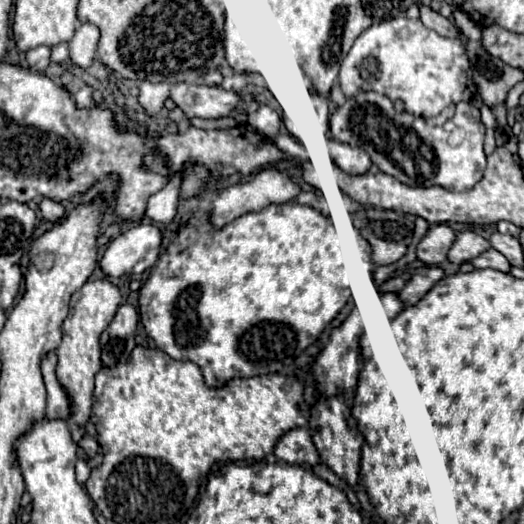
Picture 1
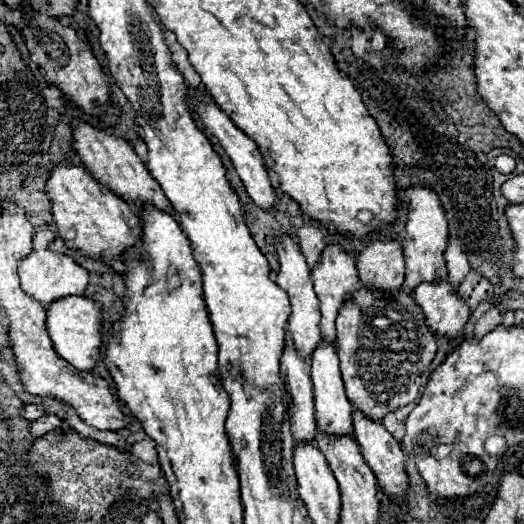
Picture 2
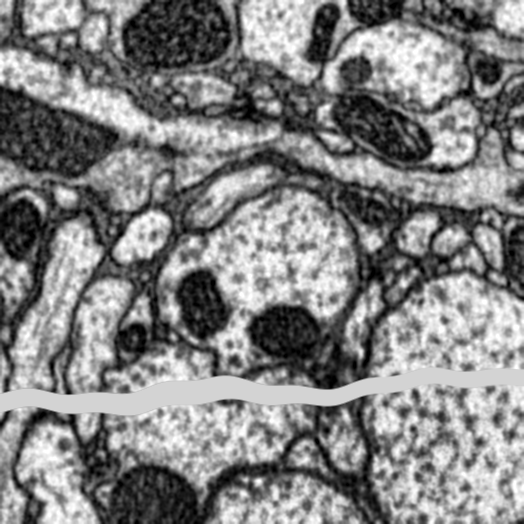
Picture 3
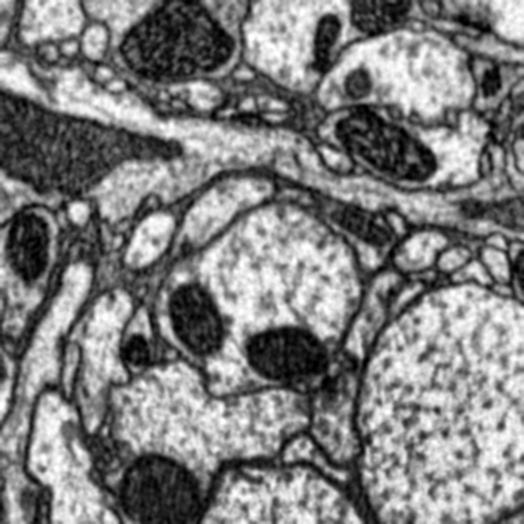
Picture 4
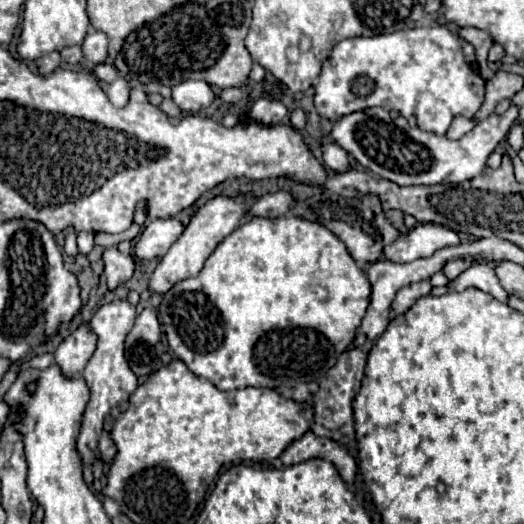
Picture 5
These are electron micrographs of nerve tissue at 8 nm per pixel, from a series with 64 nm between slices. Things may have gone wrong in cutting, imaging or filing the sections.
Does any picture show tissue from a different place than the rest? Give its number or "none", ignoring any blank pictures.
2

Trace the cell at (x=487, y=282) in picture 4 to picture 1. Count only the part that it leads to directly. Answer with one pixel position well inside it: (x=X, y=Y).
(x=494, y=259)

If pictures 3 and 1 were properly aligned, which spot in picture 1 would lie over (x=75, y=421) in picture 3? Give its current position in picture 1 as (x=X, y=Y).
(x=67, y=411)

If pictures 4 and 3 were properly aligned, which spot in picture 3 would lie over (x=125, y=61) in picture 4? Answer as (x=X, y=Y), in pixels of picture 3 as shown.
(x=124, y=54)

